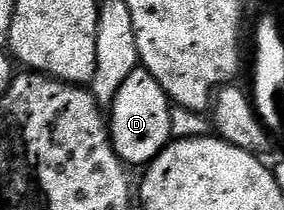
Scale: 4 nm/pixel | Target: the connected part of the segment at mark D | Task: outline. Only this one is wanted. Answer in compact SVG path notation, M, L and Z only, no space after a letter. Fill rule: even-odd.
M141 66L134 68L132 74L124 78L124 86L120 86L108 108L110 140L123 164L149 166L170 145L174 136L175 115L172 101L164 86L160 86L160 82L152 78L148 69Z

